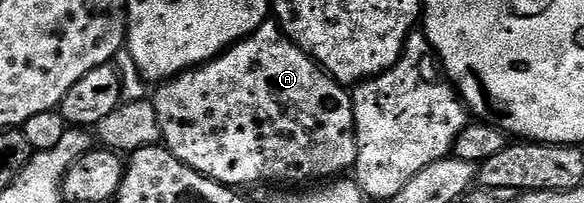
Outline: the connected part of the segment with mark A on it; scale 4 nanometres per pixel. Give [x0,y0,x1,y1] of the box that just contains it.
[151,20,358,187]

